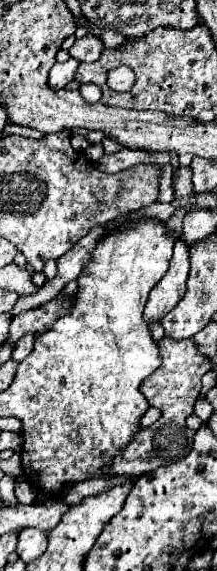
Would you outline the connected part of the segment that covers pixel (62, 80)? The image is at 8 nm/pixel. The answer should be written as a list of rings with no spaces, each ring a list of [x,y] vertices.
[[[69,58],[69,60],[63,62],[63,64],[55,62],[53,68],[49,70],[47,84],[49,84],[51,88],[65,88],[65,86],[75,78],[75,70],[77,70],[77,66],[79,66],[79,62],[73,60],[73,58]]]

